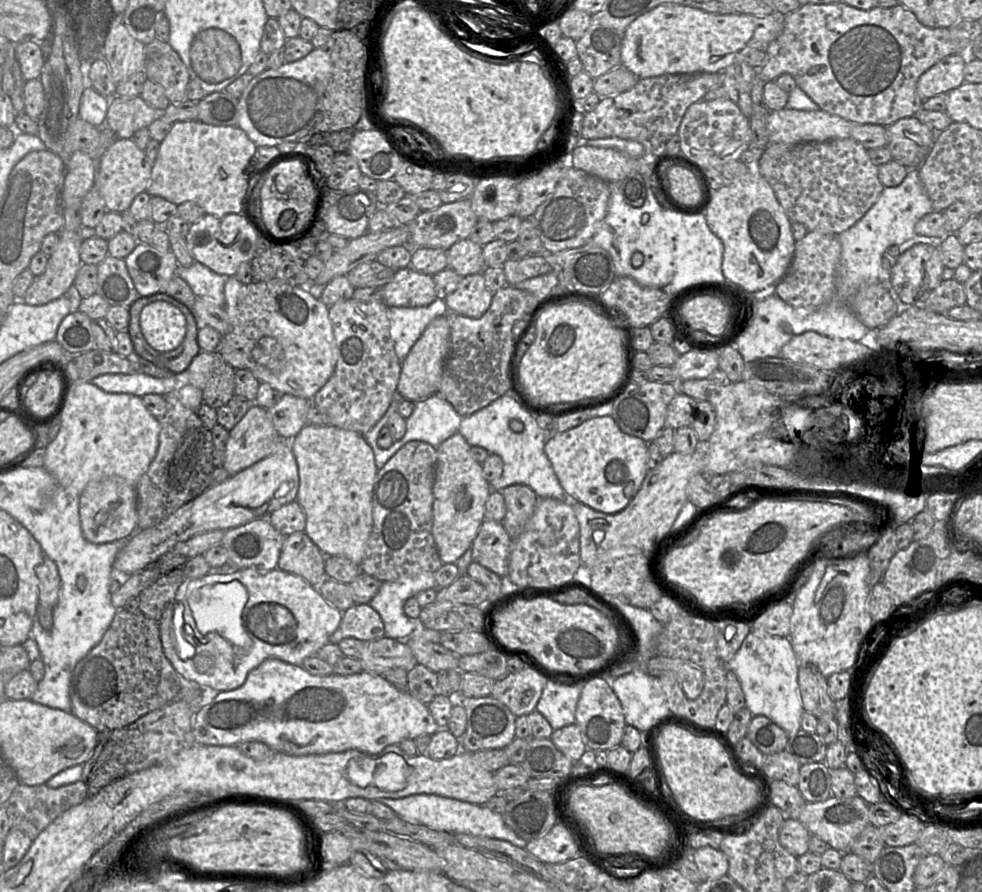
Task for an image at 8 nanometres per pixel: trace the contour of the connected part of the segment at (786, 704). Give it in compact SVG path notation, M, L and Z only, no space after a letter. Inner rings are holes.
M753 630L748 634L733 659L727 664L727 671L733 671L745 696L746 707L753 716L763 715L781 727L788 735L794 737L801 729L804 712L798 685L799 660L788 638L771 636L763 630Z

